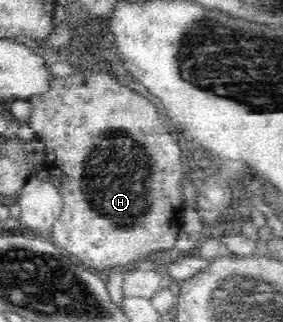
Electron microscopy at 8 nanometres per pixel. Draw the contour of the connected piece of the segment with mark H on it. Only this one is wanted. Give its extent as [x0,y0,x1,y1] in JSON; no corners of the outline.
[27,68,188,270]

